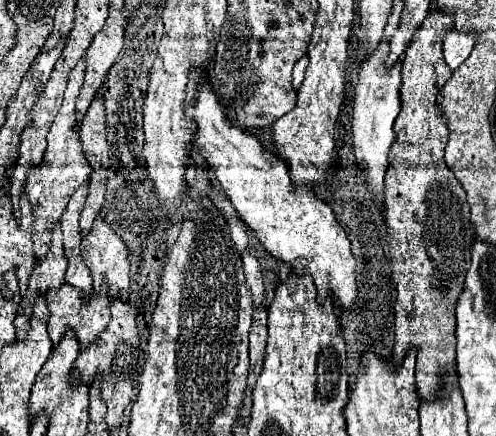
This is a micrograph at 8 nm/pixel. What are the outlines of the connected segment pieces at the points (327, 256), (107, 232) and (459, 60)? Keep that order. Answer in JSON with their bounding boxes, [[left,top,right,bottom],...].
[[186,71,358,313],[82,215,130,301],[442,29,480,69]]

